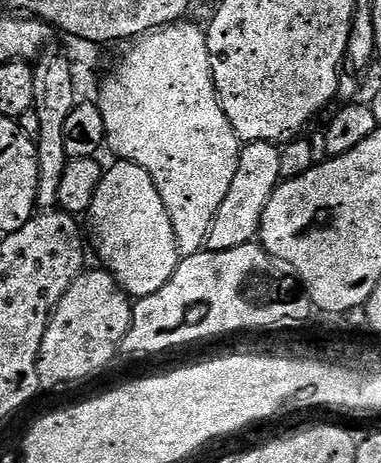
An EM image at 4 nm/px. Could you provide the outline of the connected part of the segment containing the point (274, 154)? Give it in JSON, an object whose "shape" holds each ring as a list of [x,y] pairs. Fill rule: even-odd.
{"shape":[[[250,141],[242,144],[239,167],[235,167],[235,179],[231,179],[227,199],[223,199],[209,232],[208,252],[231,251],[258,240],[267,203],[271,203],[271,195],[275,195],[283,180],[279,167],[280,158],[281,149],[274,142]]]}

